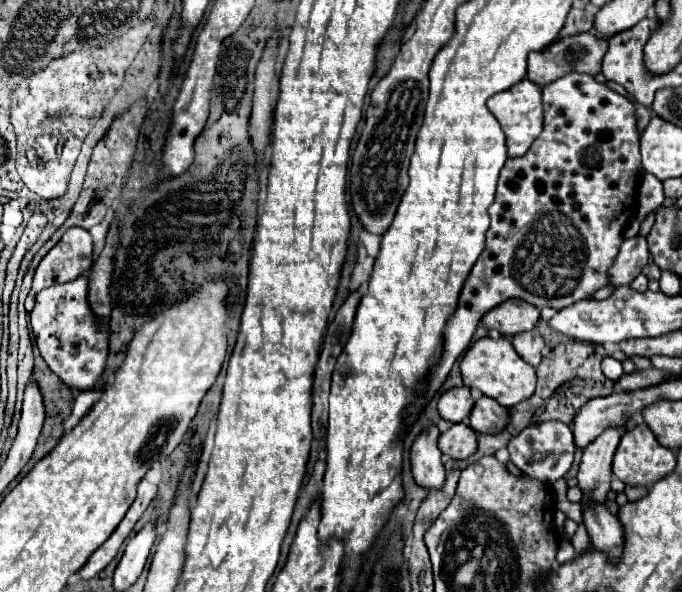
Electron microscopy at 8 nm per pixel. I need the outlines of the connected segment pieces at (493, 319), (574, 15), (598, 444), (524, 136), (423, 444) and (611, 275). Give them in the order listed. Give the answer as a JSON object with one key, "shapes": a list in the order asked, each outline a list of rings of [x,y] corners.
{"shapes":[[[[512,298],[512,300],[498,304],[490,312],[486,312],[482,322],[490,330],[498,330],[502,336],[514,336],[518,332],[526,332],[536,326],[536,322],[540,318],[540,316],[536,316],[536,312],[538,312],[536,306],[532,306],[520,298]]],[[[572,8],[568,18],[566,18],[566,24],[564,24],[564,28],[560,30],[558,36],[566,38],[566,36],[580,34],[580,32],[588,32],[588,30],[592,30],[592,26],[594,26],[594,14],[592,12]]],[[[622,424],[620,428],[606,428],[592,444],[584,448],[578,472],[578,486],[588,498],[598,502],[606,500],[612,480],[612,458],[624,432],[626,424]]],[[[524,78],[516,86],[488,98],[488,108],[496,116],[496,120],[500,122],[500,126],[506,134],[508,158],[524,156],[528,152],[528,148],[532,146],[532,140],[536,140],[536,136],[540,136],[540,132],[542,132],[542,120],[544,120],[544,114],[542,114],[542,88]]],[[[428,426],[424,432],[420,432],[410,448],[410,464],[412,474],[418,484],[424,484],[430,488],[440,488],[444,484],[446,472],[442,466],[442,454],[438,450],[438,426]]],[[[634,236],[622,242],[612,268],[608,268],[608,284],[614,288],[628,286],[646,266],[650,258],[644,236]]]]}

